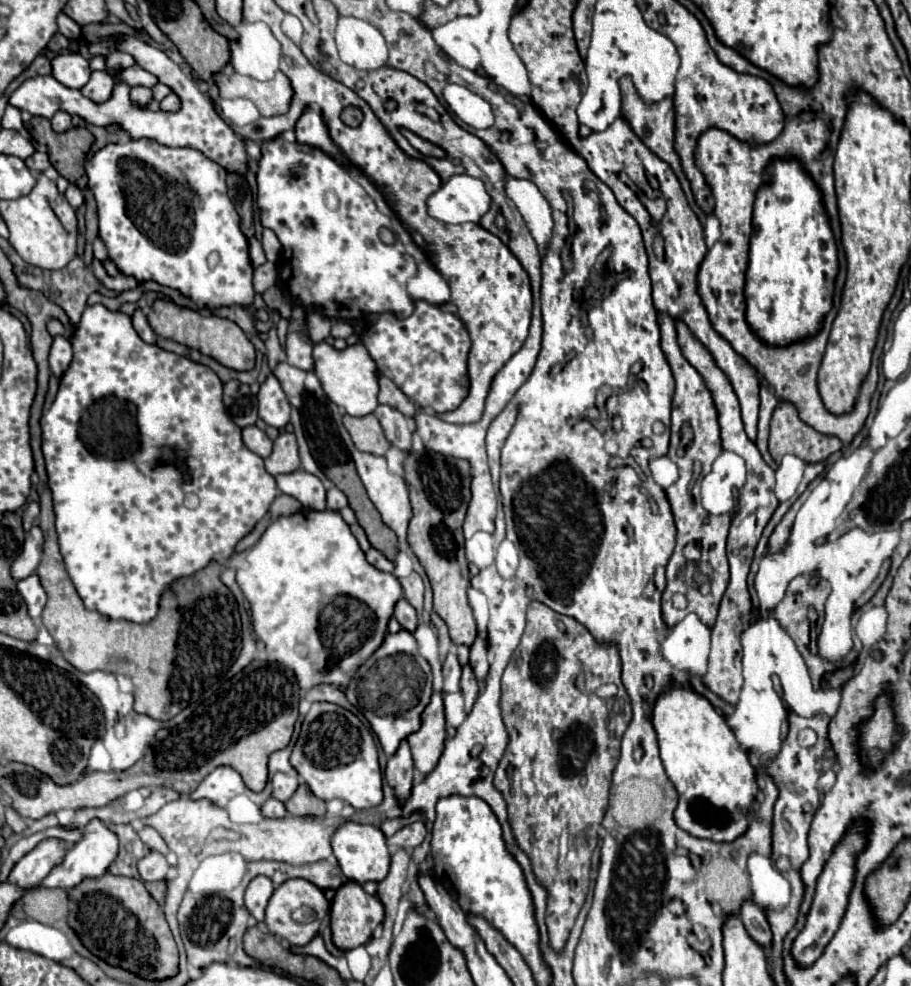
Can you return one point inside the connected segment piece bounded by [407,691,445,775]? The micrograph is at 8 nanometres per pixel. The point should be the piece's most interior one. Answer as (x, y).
(426, 744)

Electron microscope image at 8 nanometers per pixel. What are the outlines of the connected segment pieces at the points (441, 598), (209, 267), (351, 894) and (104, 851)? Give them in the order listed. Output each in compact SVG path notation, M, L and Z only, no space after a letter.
M407 451L403 459L403 479L413 505L407 541L429 577L433 589L433 609L447 623L453 643L469 645L473 643L473 635L477 635L477 627L467 603L469 571L463 551L461 525L471 501L471 465L465 459L445 457L433 451Z
M131 139L127 143L107 143L95 151L85 165L89 189L99 209L99 237L109 249L109 259L121 273L137 281L157 281L191 297L199 307L251 305L253 269L249 265L249 245L239 229L239 215L227 195L227 171L201 151L191 147L165 147L153 139Z
M347 881L345 885L341 885L337 889L337 895L335 895L333 905L331 905L333 943L343 951L365 945L371 939L371 933L375 931L375 927L383 921L383 917L385 917L385 911L383 911L381 901L375 895L367 895L359 883Z
M91 821L85 831L83 831L83 837L71 847L71 851L65 855L65 861L61 865L57 865L45 879L43 879L43 887L61 887L61 889L73 889L77 887L81 881L85 879L93 879L93 877L101 877L107 867L115 861L117 857L117 849L119 849L119 843L117 843L117 837L115 833L111 833L107 829L107 825L103 825L101 821Z

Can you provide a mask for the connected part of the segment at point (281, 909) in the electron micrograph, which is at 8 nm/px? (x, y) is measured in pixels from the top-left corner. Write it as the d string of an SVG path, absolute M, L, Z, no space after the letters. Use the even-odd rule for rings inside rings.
M289 879L283 885L279 885L267 905L267 913L265 913L265 923L269 927L269 931L285 941L289 941L291 945L307 945L319 931L319 925L323 921L323 917L329 911L329 901L325 899L323 891L319 887L315 887L313 883L305 881L305 879ZM299 907L309 907L315 913L315 919L311 923L297 923L293 919L293 911Z

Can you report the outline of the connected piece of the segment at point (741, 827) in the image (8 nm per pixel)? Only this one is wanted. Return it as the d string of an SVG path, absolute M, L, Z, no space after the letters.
M671 687L657 697L651 721L657 733L665 773L679 793L675 823L687 833L709 841L733 841L737 839L737 835L743 835L749 825L745 811L751 807L757 795L755 769L747 759L747 751L741 749L733 731L725 723L725 717L717 713L713 705L691 687Z

